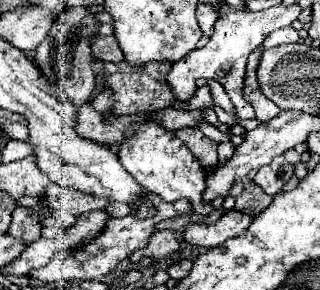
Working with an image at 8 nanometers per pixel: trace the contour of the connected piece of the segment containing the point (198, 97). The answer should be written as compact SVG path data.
M203 86L198 89L192 100L188 102L176 100L172 107L177 110L195 110L201 109L206 105L214 105L214 101L211 98L209 88L207 86Z

